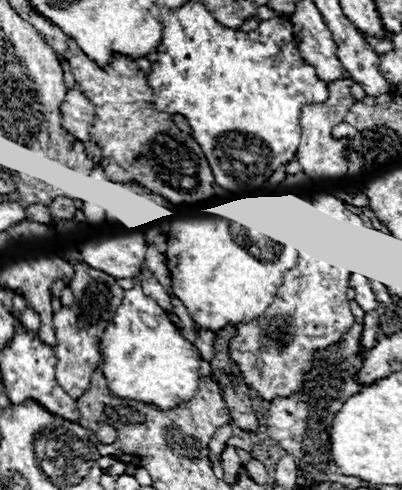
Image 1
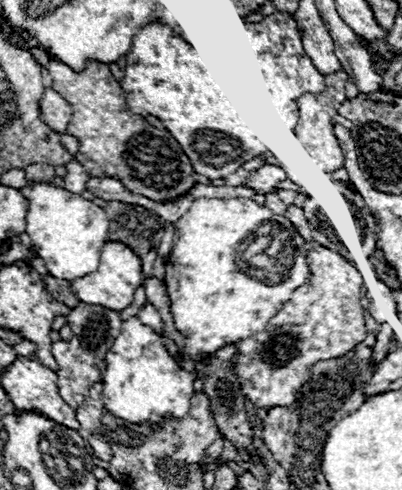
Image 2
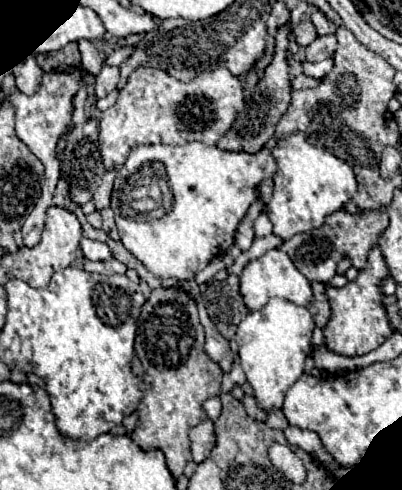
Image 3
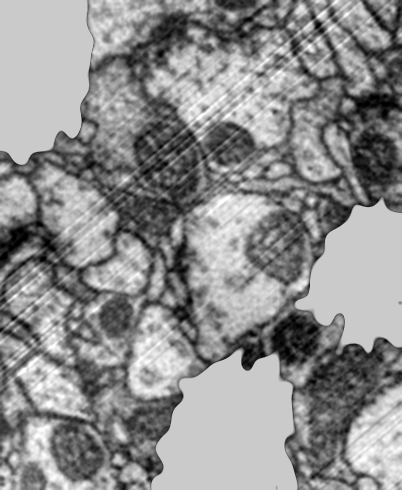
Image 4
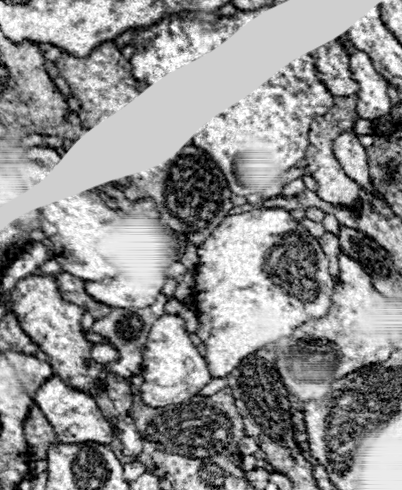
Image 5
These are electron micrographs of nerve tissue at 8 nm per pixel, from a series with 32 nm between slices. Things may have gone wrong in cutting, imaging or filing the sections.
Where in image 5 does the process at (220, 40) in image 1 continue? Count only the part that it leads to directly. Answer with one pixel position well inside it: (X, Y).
(256, 120)

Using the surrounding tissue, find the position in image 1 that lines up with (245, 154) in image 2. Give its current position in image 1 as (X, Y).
(272, 165)

